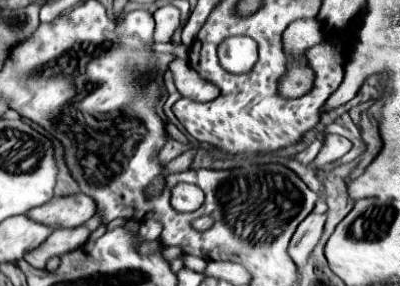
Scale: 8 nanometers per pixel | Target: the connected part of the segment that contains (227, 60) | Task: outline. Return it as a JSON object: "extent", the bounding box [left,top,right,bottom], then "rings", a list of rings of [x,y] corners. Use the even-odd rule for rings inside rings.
{"extent":[218,35,257,73],"rings":[[[245,35],[225,39],[221,48],[218,48],[219,62],[226,71],[245,73],[255,65],[257,49],[257,41]]]}

